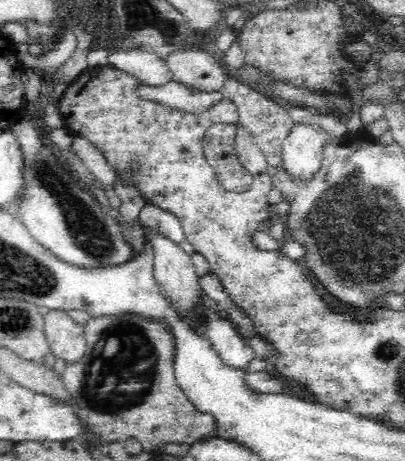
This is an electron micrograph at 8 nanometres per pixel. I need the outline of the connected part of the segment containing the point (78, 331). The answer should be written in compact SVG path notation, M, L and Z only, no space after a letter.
M51 311L44 315L43 319L46 343L51 354L55 356L55 359L64 360L67 366L78 364L82 360L87 348L87 343L83 338L83 328L67 316L65 311Z

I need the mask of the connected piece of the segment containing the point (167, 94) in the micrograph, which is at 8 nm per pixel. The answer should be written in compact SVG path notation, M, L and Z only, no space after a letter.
M170 80L162 86L142 85L138 94L147 100L178 106L182 110L199 110L202 107L211 106L222 96L218 90L208 92L201 88L188 86L179 80Z

